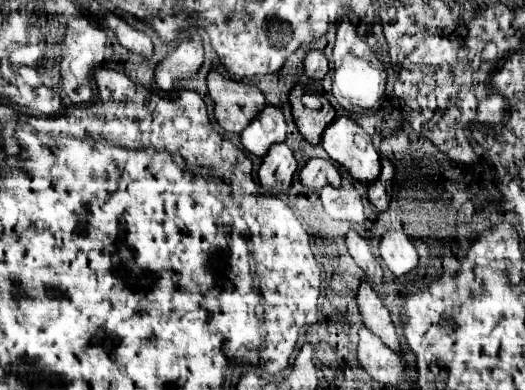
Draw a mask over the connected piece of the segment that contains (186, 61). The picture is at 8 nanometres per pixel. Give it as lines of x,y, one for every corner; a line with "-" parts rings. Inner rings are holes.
198,36
184,40
182,44
176,46
174,54
164,58
160,64
156,64
156,84
162,90
172,90
174,82
180,78
190,76
200,68
204,62
204,50
202,50
202,40

